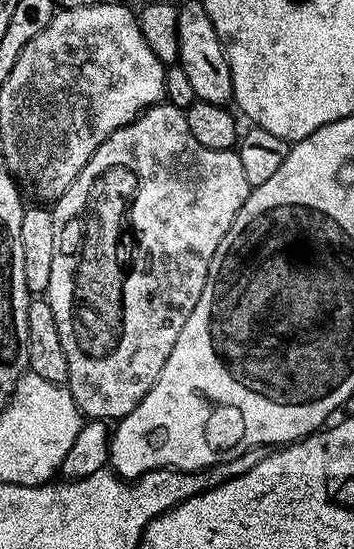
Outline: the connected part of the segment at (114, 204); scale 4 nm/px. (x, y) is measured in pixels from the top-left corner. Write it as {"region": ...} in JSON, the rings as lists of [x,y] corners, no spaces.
{"region":[[[163,101],[143,111],[131,123],[109,135],[96,149],[96,153],[92,153],[80,177],[76,177],[76,181],[72,181],[72,185],[68,185],[66,192],[53,204],[56,241],[52,241],[52,274],[45,298],[50,300],[52,313],[56,313],[60,345],[64,345],[64,357],[68,357],[70,392],[87,420],[123,419],[128,413],[132,413],[132,409],[136,409],[136,405],[140,405],[148,389],[152,389],[156,377],[160,377],[160,369],[164,369],[164,361],[168,361],[168,353],[172,353],[172,345],[176,345],[176,337],[180,337],[180,329],[184,329],[184,321],[188,321],[188,313],[196,309],[196,301],[200,301],[200,293],[204,293],[212,257],[216,249],[220,249],[224,233],[232,229],[232,221],[236,221],[236,213],[240,213],[240,205],[244,205],[251,190],[248,177],[244,177],[244,165],[240,165],[237,150],[221,151],[200,145],[200,141],[192,137],[192,129],[188,129],[185,110]]]}

